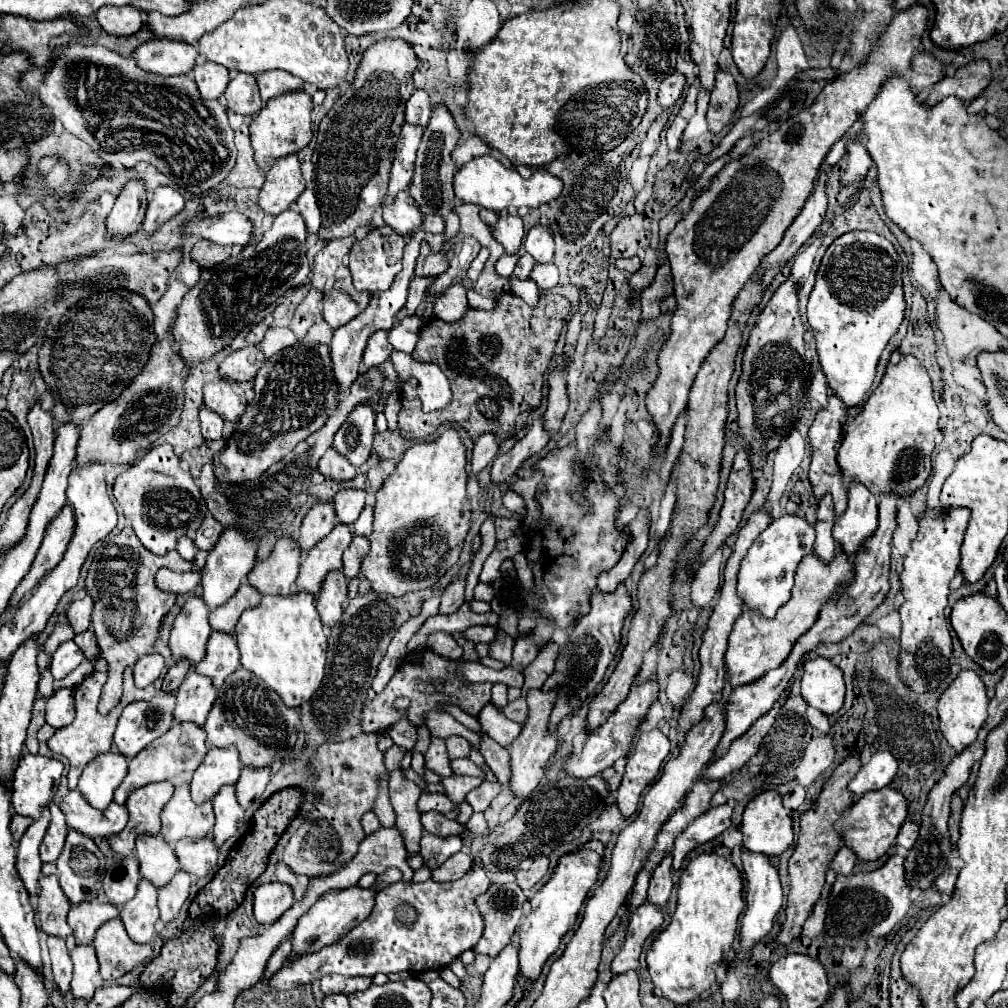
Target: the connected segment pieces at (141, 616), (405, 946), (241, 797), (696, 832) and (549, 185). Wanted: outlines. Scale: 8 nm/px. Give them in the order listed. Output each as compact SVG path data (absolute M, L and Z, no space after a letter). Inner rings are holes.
M125 526L117 536L101 542L95 550L93 564L89 568L85 588L95 600L95 610L91 616L91 626L97 636L99 656L107 660L107 682L103 684L99 712L111 712L121 700L121 684L125 668L133 666L141 656L149 654L155 638L159 636L159 626L163 616L175 604L173 592L163 592L155 584L155 574L159 568L191 568L193 562L183 560L177 552L167 556L155 556L143 548L131 526Z
M477 868L455 882L435 882L427 880L423 884L405 884L397 882L387 890L375 896L375 906L371 914L355 926L339 944L331 948L323 948L311 956L301 956L295 964L285 964L279 972L275 972L267 988L281 992L291 990L311 980L319 980L327 974L339 976L375 976L379 972L425 972L425 970L441 970L451 964L461 952L471 950L479 936L483 934L483 918L479 918L479 910L475 908L475 896L487 892L489 878L483 868ZM399 902L409 902L417 910L417 922L413 926L399 926L395 918L395 906Z
M271 766L267 768L243 768L237 780L237 800L243 808L249 808L255 798L259 798L271 778Z
M723 804L717 808L707 810L699 820L693 820L675 840L673 848L673 868L679 870L683 864L683 858L699 844L711 842L719 834L723 834L727 828L731 828L731 806Z
M491 154L479 156L465 166L461 166L455 174L455 196L463 202L485 206L493 212L503 212L507 208L539 208L541 204L547 204L555 200L563 190L563 182L549 174L547 170L537 170L529 178L523 178L517 170L505 168L497 158Z

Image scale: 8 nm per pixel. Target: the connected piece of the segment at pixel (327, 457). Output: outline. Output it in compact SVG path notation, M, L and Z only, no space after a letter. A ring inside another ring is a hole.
M329 448L323 458L319 460L319 472L325 476L325 478L331 478L331 480L351 480L355 474L357 474L357 468L353 464L349 464L349 460L345 456L341 456L335 448Z

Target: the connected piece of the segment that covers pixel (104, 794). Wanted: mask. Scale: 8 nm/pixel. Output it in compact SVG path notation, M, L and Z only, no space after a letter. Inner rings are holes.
M117 750L103 752L87 764L77 788L83 792L85 800L91 800L93 808L103 810L113 800L113 792L125 778L125 774L127 758Z

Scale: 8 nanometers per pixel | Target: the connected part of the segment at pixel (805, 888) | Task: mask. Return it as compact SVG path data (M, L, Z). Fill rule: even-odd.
M849 756L843 764L839 764L833 770L831 778L825 782L817 802L801 814L801 824L799 824L801 830L797 836L797 846L795 846L793 856L789 858L789 896L787 896L787 908L785 908L787 916L781 926L779 936L775 938L779 944L789 944L791 940L795 940L801 934L803 922L809 918L815 902L819 900L819 896L823 892L825 872L827 872L831 860L835 858L835 852L841 848L839 832L833 828L833 824L839 820L843 810L847 806L851 806L855 800L855 796L847 790L847 784L859 772L859 766L861 766L861 762L857 756Z

